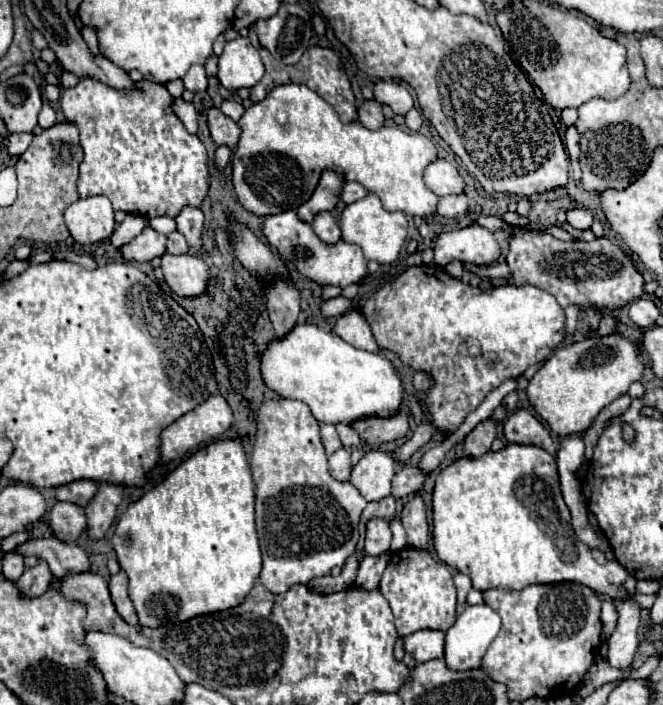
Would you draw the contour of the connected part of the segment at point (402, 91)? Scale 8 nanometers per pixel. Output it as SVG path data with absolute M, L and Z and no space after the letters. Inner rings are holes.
M379 81L373 91L375 99L383 105L389 105L397 115L405 115L414 106L411 93L399 81Z

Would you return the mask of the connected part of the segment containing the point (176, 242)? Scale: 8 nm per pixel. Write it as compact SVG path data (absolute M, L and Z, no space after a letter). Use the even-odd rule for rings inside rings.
M173 231L167 235L167 253L173 253L173 255L185 255L187 253L185 237L179 231Z

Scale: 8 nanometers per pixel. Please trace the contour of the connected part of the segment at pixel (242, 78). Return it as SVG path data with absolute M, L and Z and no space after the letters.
M247 37L229 41L219 57L217 79L223 87L237 91L241 87L253 87L265 73L259 51L249 43Z

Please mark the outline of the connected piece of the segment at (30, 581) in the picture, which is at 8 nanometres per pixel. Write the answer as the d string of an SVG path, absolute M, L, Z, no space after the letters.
M39 561L39 565L31 567L31 573L23 573L17 579L17 589L25 597L41 597L47 591L51 579L53 575L49 571L49 565L45 561Z

